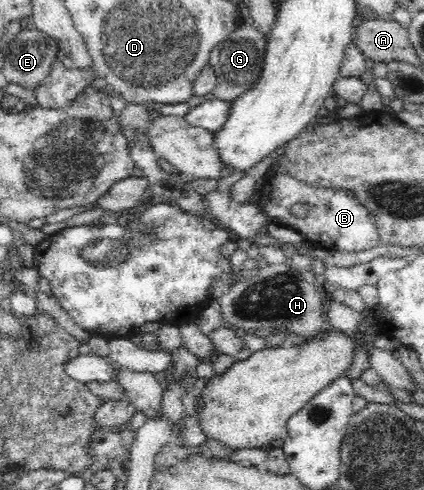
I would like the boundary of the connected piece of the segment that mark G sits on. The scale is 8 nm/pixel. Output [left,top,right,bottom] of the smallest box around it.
[209,20,267,102]

